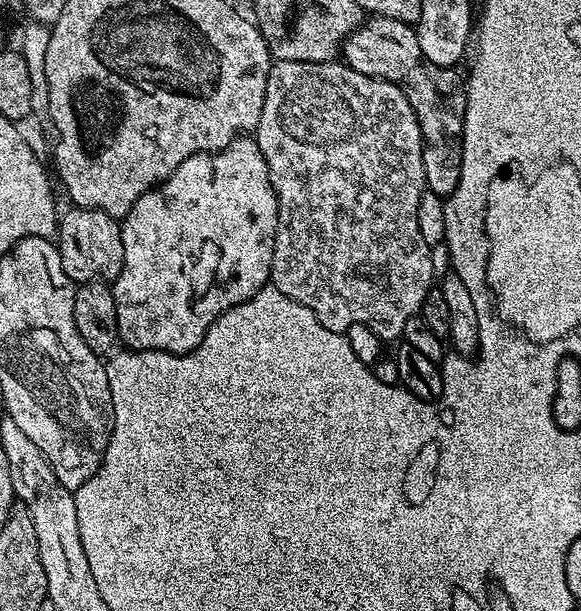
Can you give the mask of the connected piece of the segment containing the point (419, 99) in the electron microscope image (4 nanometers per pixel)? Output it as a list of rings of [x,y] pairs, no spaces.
[[[385,16],[365,19],[344,39],[342,60],[358,70],[358,74],[390,82],[406,94],[406,102],[410,102],[414,118],[418,118],[424,139],[422,166],[427,191],[447,198],[460,177],[460,135],[466,112],[466,88],[461,73],[459,76],[456,68],[434,66],[434,62],[422,54],[422,46],[418,46],[415,27]]]

